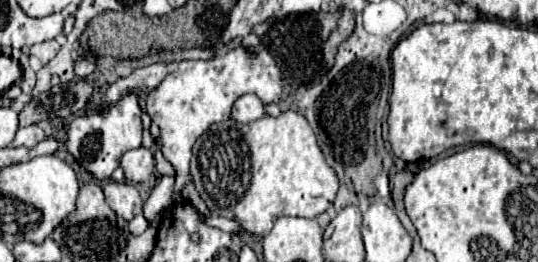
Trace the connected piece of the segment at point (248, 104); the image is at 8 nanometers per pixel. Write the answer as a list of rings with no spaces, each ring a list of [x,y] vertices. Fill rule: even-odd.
[[[243,95],[243,97],[239,97],[235,101],[231,119],[239,121],[239,123],[249,123],[249,121],[255,121],[255,119],[259,119],[263,115],[265,115],[263,101],[257,95]]]

